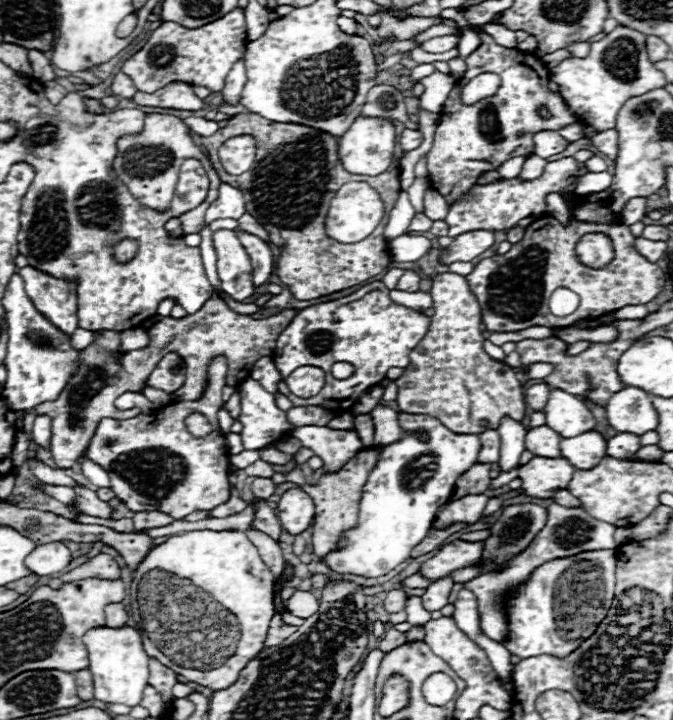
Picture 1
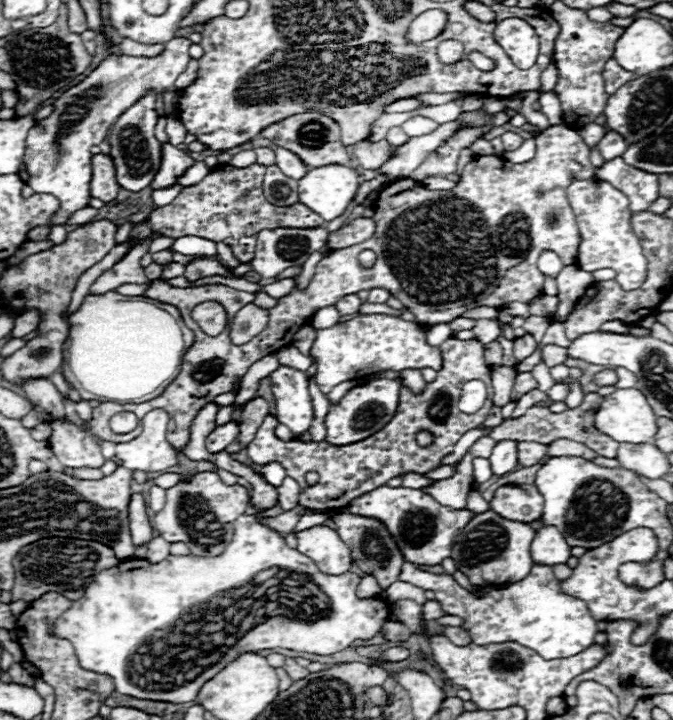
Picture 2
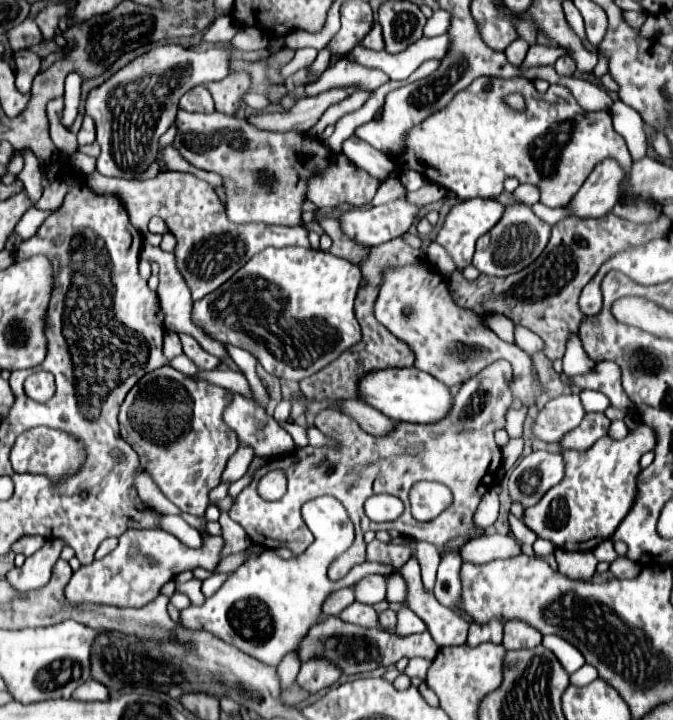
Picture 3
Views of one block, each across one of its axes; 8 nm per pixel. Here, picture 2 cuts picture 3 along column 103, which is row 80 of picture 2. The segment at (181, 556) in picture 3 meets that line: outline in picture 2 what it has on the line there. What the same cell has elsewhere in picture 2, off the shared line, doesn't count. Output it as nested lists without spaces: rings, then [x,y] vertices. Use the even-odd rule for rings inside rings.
[[[554,2],[550,6],[552,18],[560,26],[560,34],[556,36],[554,44],[554,60],[558,64],[558,84],[554,92],[558,94],[564,110],[564,120],[574,122],[574,128],[584,126],[586,122],[596,120],[608,100],[608,94],[604,92],[604,78],[602,78],[602,68],[606,60],[612,58],[614,48],[618,38],[624,34],[622,26],[614,24],[602,24],[602,22],[592,22],[586,12],[578,12],[574,8],[566,8],[562,2]]]

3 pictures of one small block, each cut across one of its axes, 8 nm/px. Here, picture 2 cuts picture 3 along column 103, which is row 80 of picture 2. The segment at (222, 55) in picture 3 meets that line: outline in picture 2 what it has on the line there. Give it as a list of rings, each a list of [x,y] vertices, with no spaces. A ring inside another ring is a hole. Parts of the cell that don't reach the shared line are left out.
[[[174,38],[170,42],[166,42],[166,48],[160,56],[156,58],[136,58],[136,56],[124,56],[124,54],[110,54],[94,72],[90,72],[86,76],[84,82],[76,84],[74,88],[66,90],[56,102],[54,102],[54,112],[44,118],[40,122],[38,128],[32,128],[28,132],[26,138],[26,152],[24,152],[24,160],[22,160],[22,168],[20,168],[20,178],[34,190],[40,194],[52,194],[60,200],[60,210],[54,216],[52,224],[64,224],[74,212],[82,210],[88,206],[90,200],[90,182],[92,182],[92,154],[90,148],[100,144],[106,136],[110,126],[114,124],[114,120],[126,110],[130,108],[130,104],[134,104],[148,88],[152,88],[154,92],[166,92],[174,86],[174,80],[186,70],[190,54],[190,40],[188,38]]]

